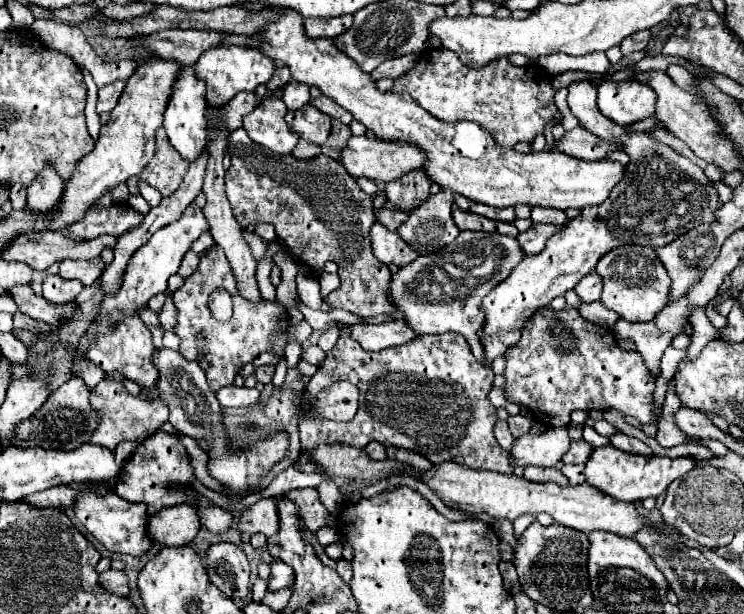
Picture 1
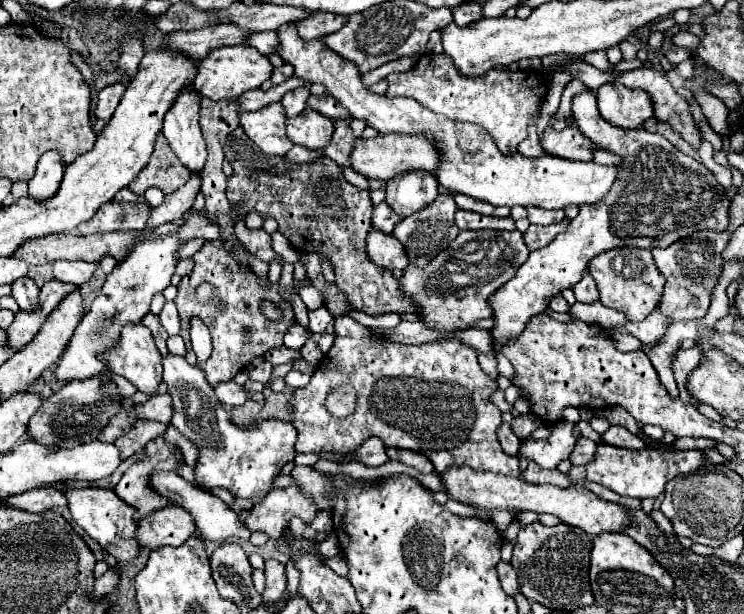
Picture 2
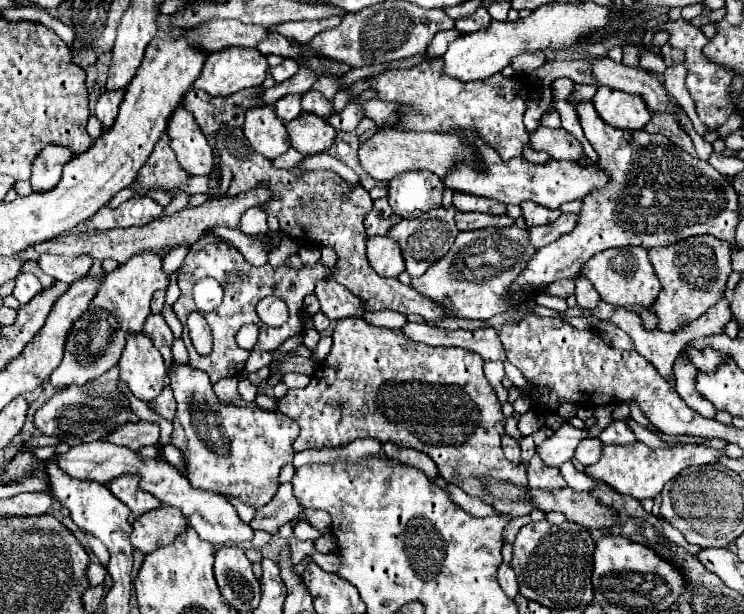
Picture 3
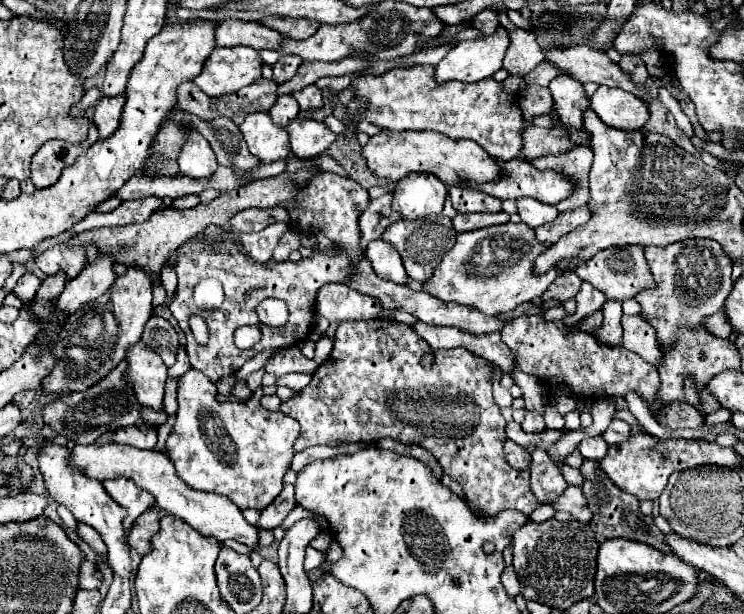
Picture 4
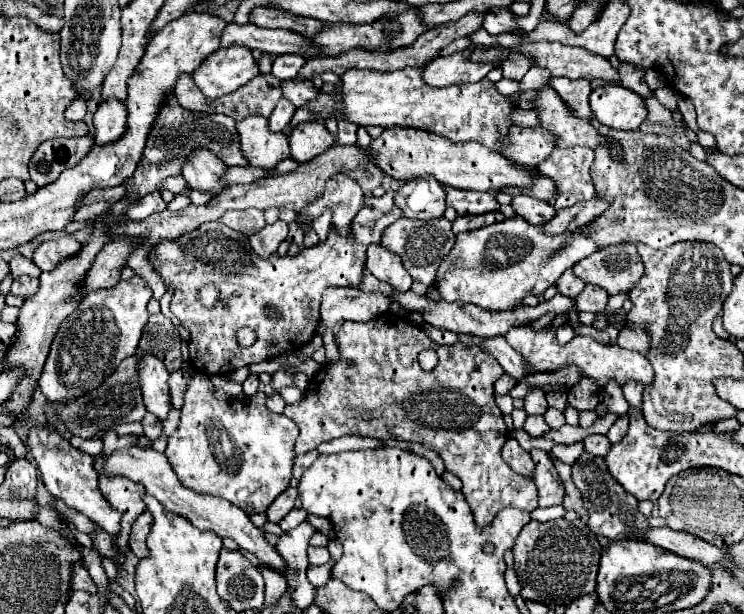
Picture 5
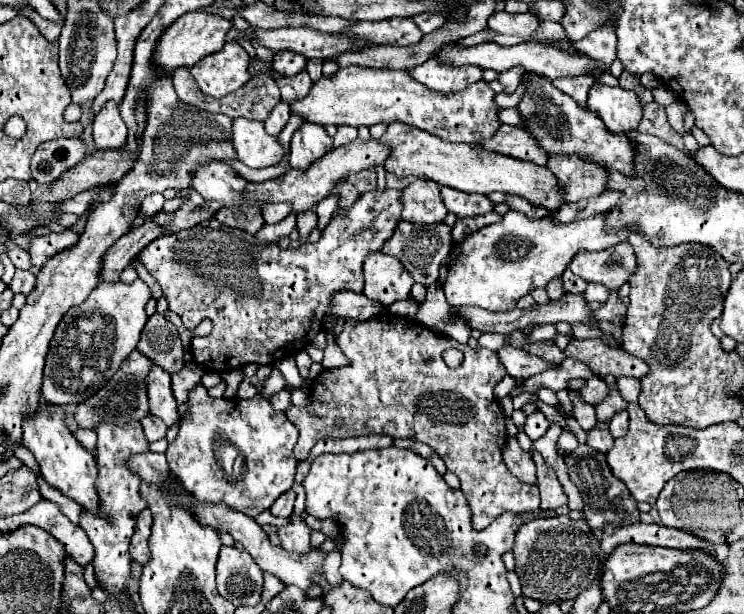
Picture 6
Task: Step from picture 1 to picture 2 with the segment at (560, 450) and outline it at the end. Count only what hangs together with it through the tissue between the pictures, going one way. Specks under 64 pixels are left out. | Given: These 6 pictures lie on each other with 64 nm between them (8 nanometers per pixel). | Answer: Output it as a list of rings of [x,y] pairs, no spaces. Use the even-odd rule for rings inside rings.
[[[560,420],[548,440],[528,440],[520,448],[520,454],[544,468],[556,468],[562,460],[568,460],[572,448],[576,446],[576,440],[578,438],[574,436],[574,424]]]

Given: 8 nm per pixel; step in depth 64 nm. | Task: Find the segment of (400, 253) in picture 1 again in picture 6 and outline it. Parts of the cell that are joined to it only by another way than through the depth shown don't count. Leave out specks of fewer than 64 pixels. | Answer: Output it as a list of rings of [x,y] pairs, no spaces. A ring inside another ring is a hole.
[[[382,252],[370,254],[364,260],[364,280],[364,294],[382,306],[408,300],[410,288],[414,284],[412,276],[400,264],[400,260]]]

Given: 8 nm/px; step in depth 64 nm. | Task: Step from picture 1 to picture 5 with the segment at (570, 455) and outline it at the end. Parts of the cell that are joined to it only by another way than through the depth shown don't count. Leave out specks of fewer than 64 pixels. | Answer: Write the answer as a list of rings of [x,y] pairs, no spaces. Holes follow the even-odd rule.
[[[592,434],[584,438],[584,450],[594,456],[604,456],[610,450],[610,440],[604,434]]]

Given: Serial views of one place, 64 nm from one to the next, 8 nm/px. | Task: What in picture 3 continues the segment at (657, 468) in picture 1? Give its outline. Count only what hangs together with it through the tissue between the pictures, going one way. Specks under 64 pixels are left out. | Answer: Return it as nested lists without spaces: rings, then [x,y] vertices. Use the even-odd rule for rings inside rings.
[[[634,442],[628,446],[604,446],[602,458],[586,468],[586,474],[594,480],[604,480],[610,484],[616,492],[628,494],[636,500],[644,498],[656,498],[660,496],[664,484],[680,474],[688,466],[704,466],[704,464],[714,464],[718,462],[724,454],[724,450],[708,448],[708,446],[698,446],[698,444],[676,444],[672,448],[648,448],[642,442]]]

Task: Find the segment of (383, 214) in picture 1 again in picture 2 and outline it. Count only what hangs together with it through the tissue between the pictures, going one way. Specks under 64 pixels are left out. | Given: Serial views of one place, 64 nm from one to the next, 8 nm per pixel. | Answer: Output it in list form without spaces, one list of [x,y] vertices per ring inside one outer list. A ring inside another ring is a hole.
[[[380,202],[374,206],[374,214],[372,214],[372,228],[382,230],[384,234],[390,234],[394,230],[394,226],[402,220],[402,216],[398,216],[386,202]]]

